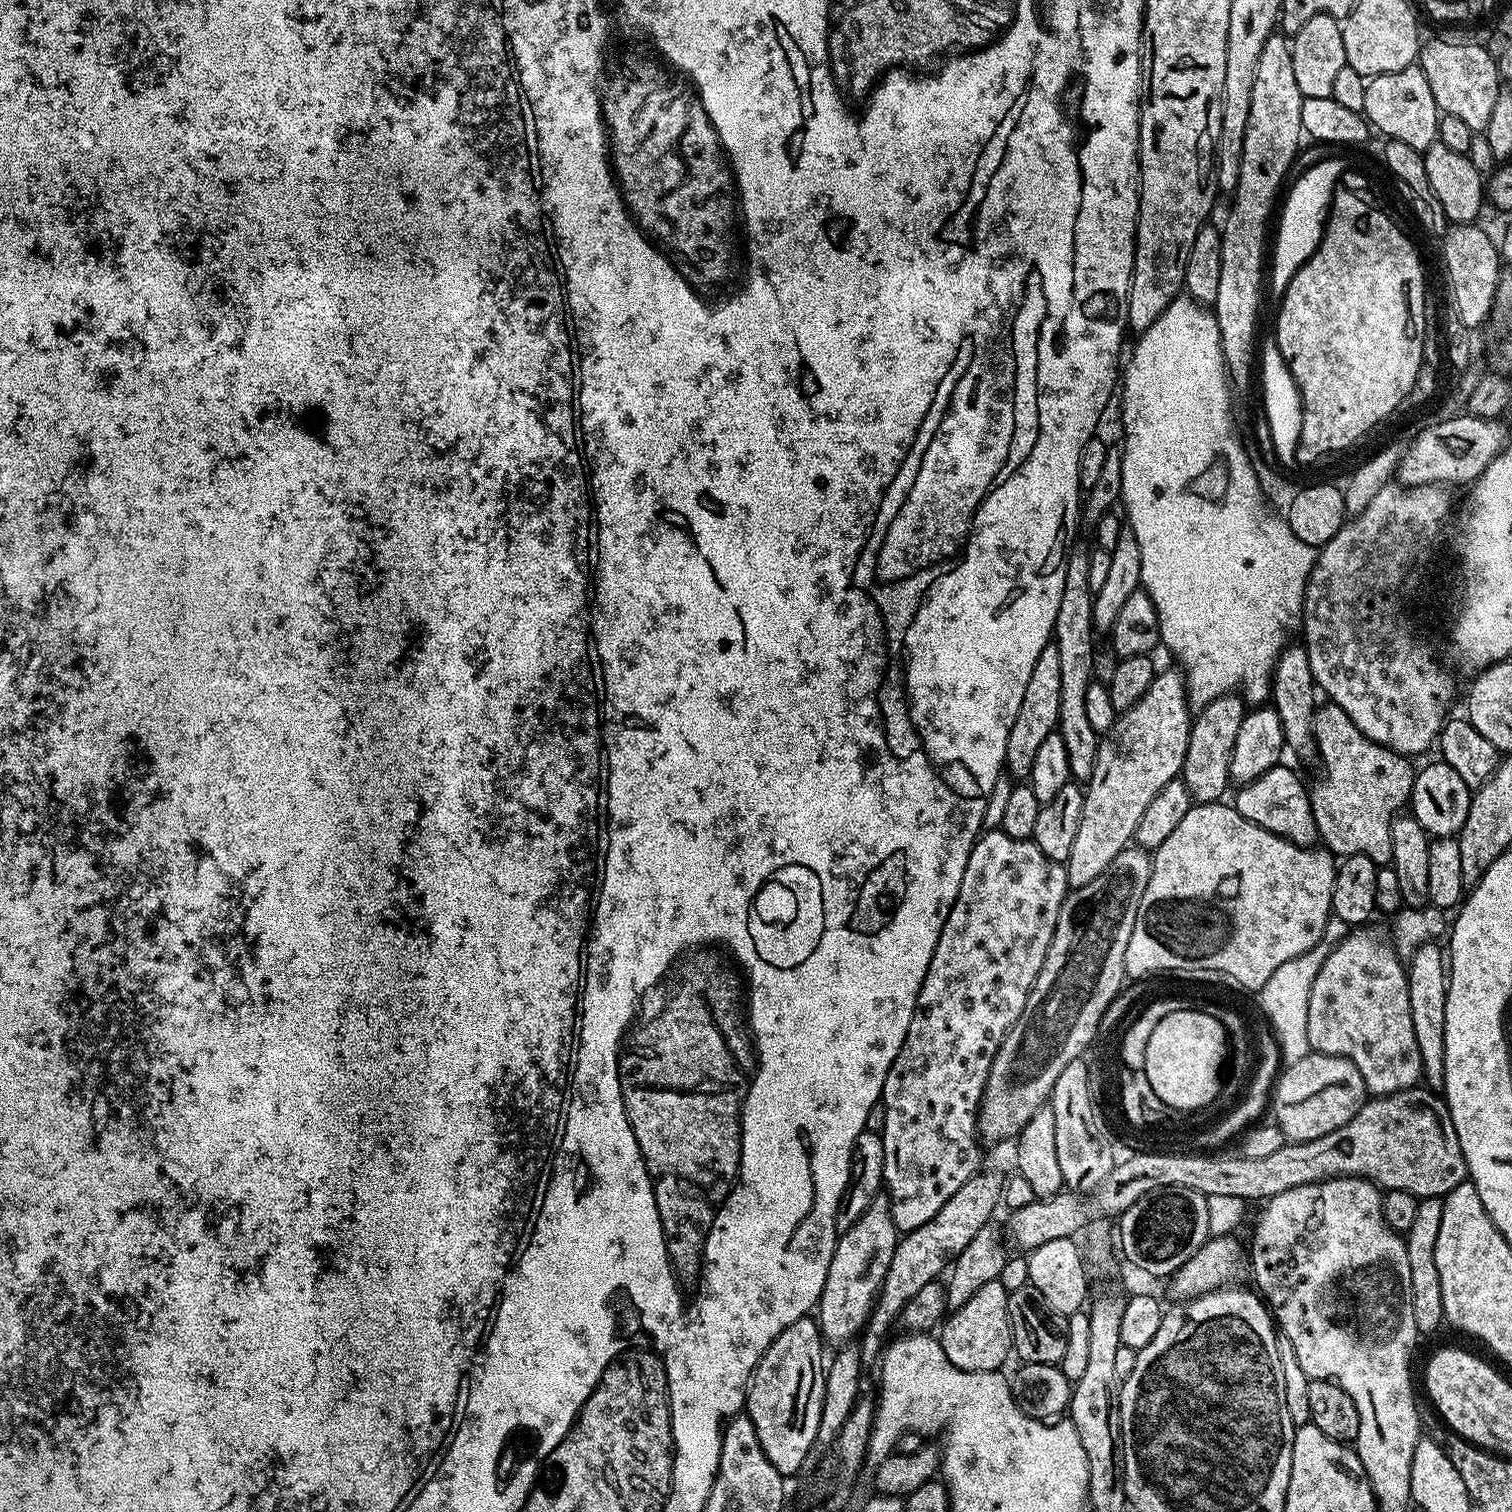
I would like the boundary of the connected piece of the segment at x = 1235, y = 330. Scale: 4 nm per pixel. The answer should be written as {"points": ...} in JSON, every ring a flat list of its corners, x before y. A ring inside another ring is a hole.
{"points":[[1274,34,1266,38,1262,54,1258,60,1258,74,1254,74,1254,94,1250,98,1250,122,1246,122,1246,138,1242,146,1242,166,1234,195,1231,197,1232,209,1228,212,1228,221,1222,224,1222,279,1218,281,1218,298,1214,305,1220,345,1224,355,1224,367,1228,369,1228,379,1233,389,1244,388,1252,380,1252,363,1258,360,1258,340,1256,342,1256,319,1260,316,1260,279,1266,276,1266,256,1264,260,1264,235,1268,232,1268,215,1272,212,1272,203,1280,192,1280,183,1284,175,1297,163,1301,151,1302,102,1304,96,1298,90,1294,78,1292,45,1289,37]]}

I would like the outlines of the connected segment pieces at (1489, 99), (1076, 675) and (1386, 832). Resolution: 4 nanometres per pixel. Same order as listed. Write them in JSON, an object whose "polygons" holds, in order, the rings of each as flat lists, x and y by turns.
{"polygons":[[[1432,40,1423,45,1418,57,1418,67,1430,82,1437,108,1445,116,1459,118,1470,126,1474,134,1483,133,1494,111,1494,102,1502,91,1496,57,1489,54,1487,47,1480,44,1455,44,1452,40]],[[1073,547,1068,553,1068,565,1066,566,1066,586,1062,586,1062,602,1058,602,1058,618,1052,631,1054,643,1058,650,1062,677,1062,702,1060,703,1060,722,1058,730,1062,734,1062,742,1066,742,1066,758,1070,758,1070,770,1072,780,1087,782,1092,777,1094,762,1096,761,1096,746,1098,733,1094,726,1090,726,1090,718,1086,718,1086,694,1088,685,1093,683,1092,655,1096,652,1097,633,1092,627,1092,598,1094,593,1090,590,1088,579,1090,578,1090,552,1086,547]],[[1331,702,1317,707,1312,729,1318,760,1324,763,1324,773,1310,788,1317,837,1323,847,1337,857,1362,854,1377,866,1391,865,1392,820,1403,809,1400,807,1411,801,1417,773,1417,769,1412,768,1413,761,1366,738,1346,710]]]}

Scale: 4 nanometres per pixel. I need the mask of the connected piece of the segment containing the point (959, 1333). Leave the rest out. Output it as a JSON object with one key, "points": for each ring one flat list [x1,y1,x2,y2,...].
{"points":[[1000,1280,986,1282,986,1286,982,1286,982,1290,978,1290,970,1302,966,1302,966,1306,955,1309,943,1321,938,1339,942,1350,946,1350,946,1358,950,1358,958,1370,995,1372,1005,1367,1003,1364,1007,1362,1008,1356,1010,1360,1012,1327,1008,1313,1008,1294]]}

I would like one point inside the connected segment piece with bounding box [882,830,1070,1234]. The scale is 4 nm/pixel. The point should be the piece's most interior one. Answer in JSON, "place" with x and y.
{"place":[998,933]}

